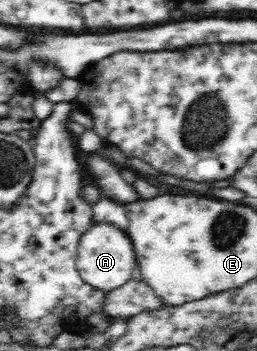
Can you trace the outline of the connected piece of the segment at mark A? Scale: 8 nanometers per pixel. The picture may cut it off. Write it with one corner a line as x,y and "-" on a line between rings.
94,223
81,235
76,250
76,270
83,282
106,293
129,282
136,268
136,257
128,233
109,223

